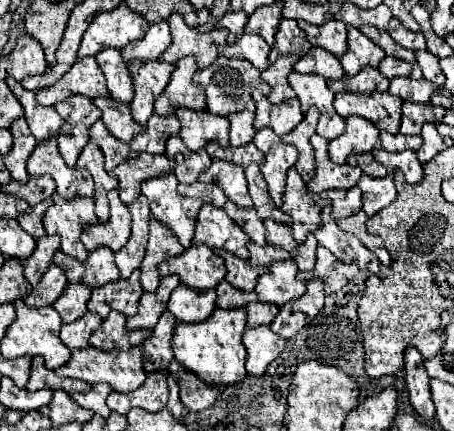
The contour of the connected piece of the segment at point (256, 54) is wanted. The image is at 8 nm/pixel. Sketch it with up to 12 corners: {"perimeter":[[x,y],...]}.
{"perimeter":[[257,34],[219,46],[225,58],[241,58],[257,70],[269,68],[269,46]]}

